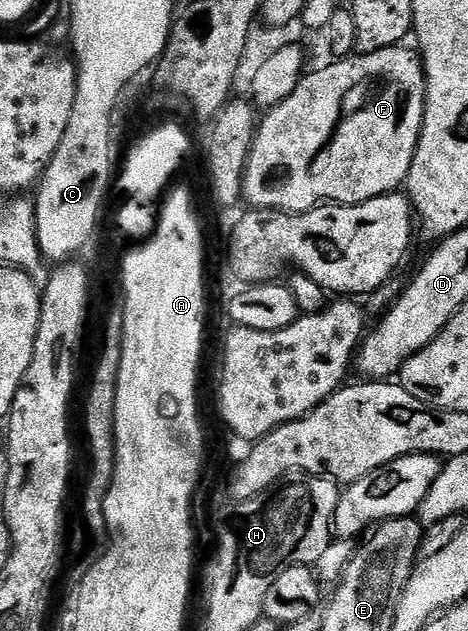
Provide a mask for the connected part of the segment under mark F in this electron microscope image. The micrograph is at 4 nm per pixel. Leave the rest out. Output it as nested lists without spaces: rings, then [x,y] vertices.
[[[406,45],[385,47],[379,51],[367,51],[355,54],[353,57],[330,61],[327,67],[319,71],[303,74],[302,80],[296,85],[296,89],[290,96],[269,108],[261,116],[258,129],[254,132],[254,144],[250,150],[250,156],[246,162],[246,176],[242,193],[245,202],[254,209],[268,211],[310,211],[315,205],[322,205],[329,201],[334,205],[348,203],[363,203],[369,199],[375,199],[381,195],[397,192],[403,186],[412,169],[412,157],[416,153],[416,145],[420,141],[422,122],[424,121],[424,109],[426,108],[426,71],[422,67],[422,61],[417,50],[409,51]]]

